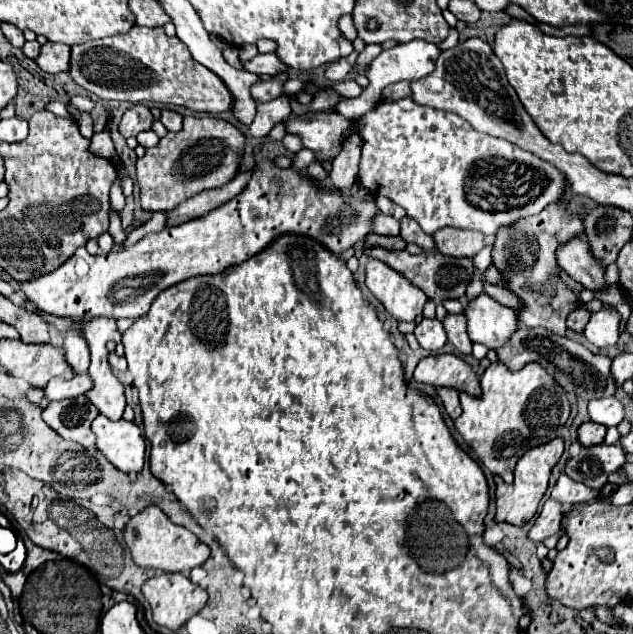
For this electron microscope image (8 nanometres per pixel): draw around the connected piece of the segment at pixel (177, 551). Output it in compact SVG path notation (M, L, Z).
M148 506L136 516L132 516L122 530L126 548L132 554L132 560L142 566L142 568L156 568L164 572L182 572L188 574L194 566L200 566L208 560L210 548L202 544L190 530L184 526L176 526L170 522L170 518L158 508L158 506Z

